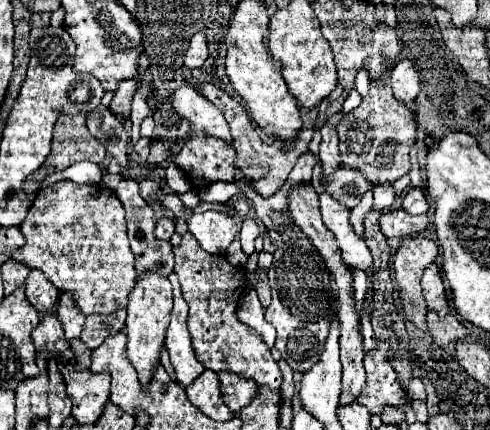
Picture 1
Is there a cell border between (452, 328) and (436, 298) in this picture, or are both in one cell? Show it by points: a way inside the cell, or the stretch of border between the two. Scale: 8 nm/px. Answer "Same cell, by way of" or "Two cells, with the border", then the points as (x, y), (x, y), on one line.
Two cells, with the border (429, 310), (436, 311), (440, 318), (444, 318), (444, 316), (447, 316), (449, 313)

